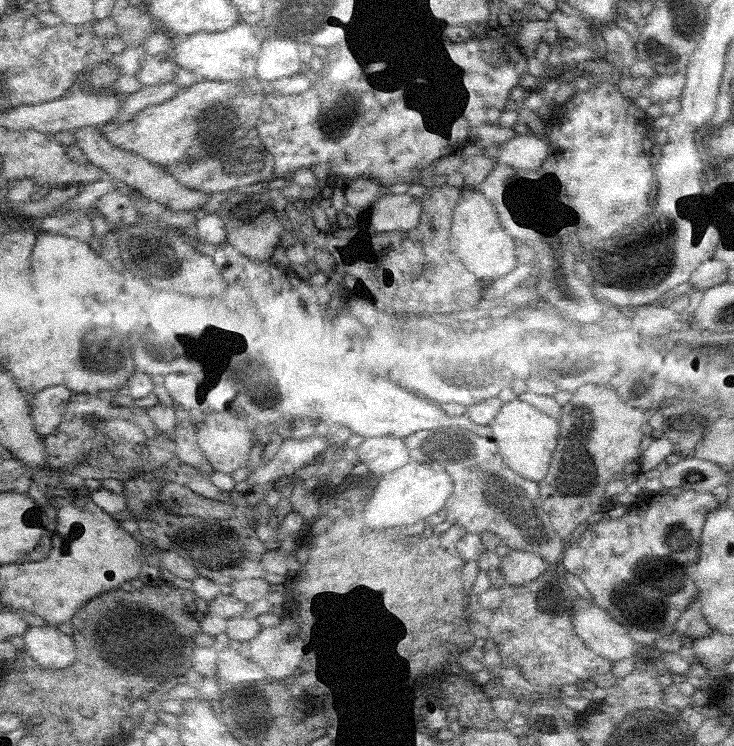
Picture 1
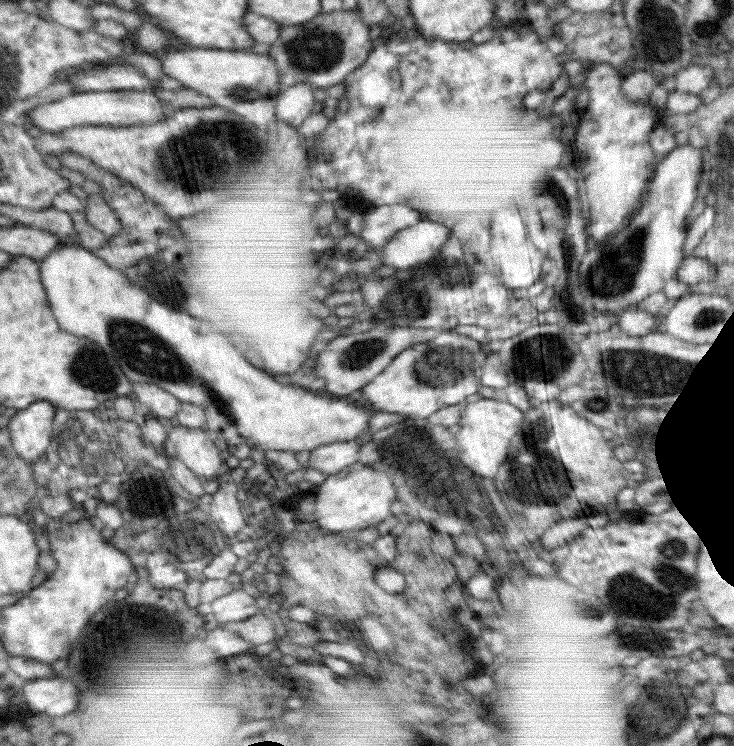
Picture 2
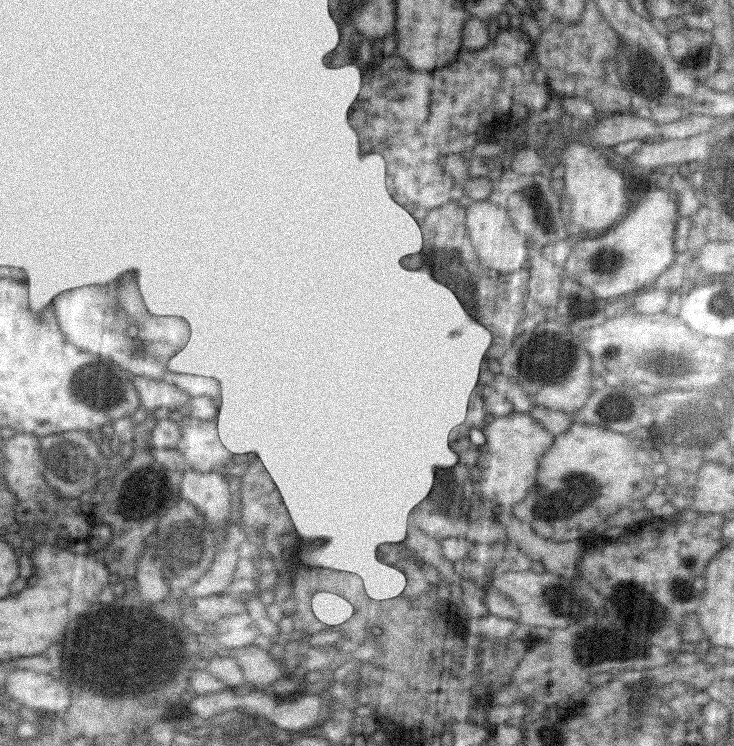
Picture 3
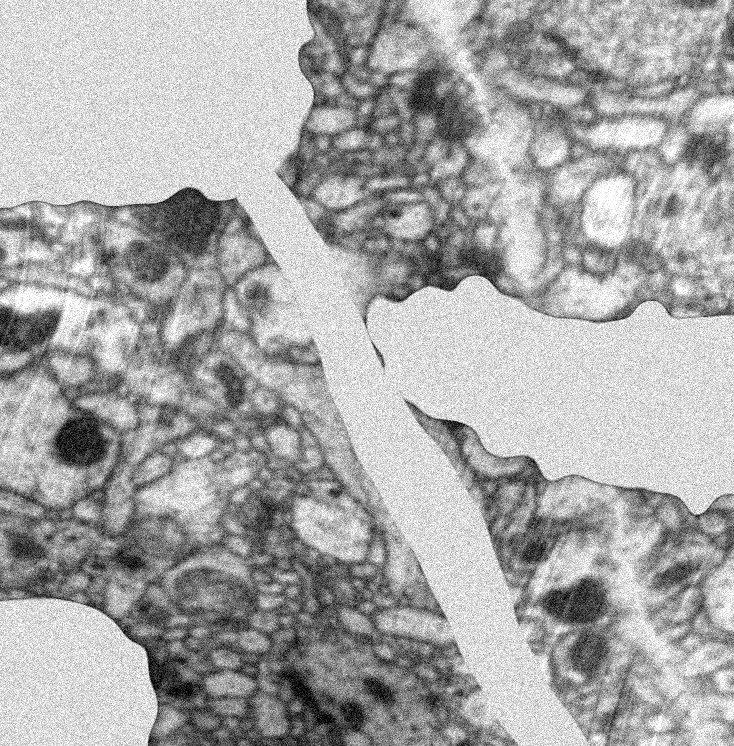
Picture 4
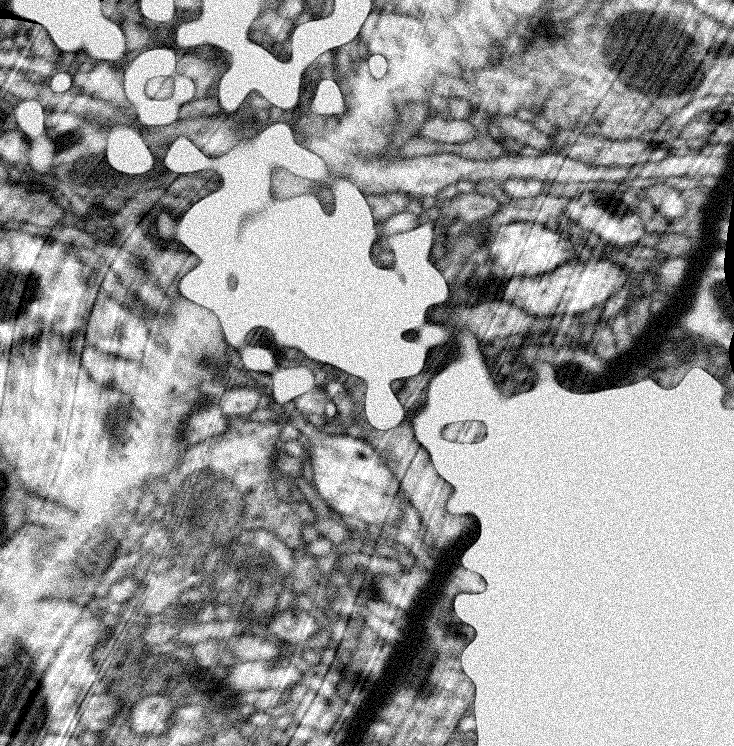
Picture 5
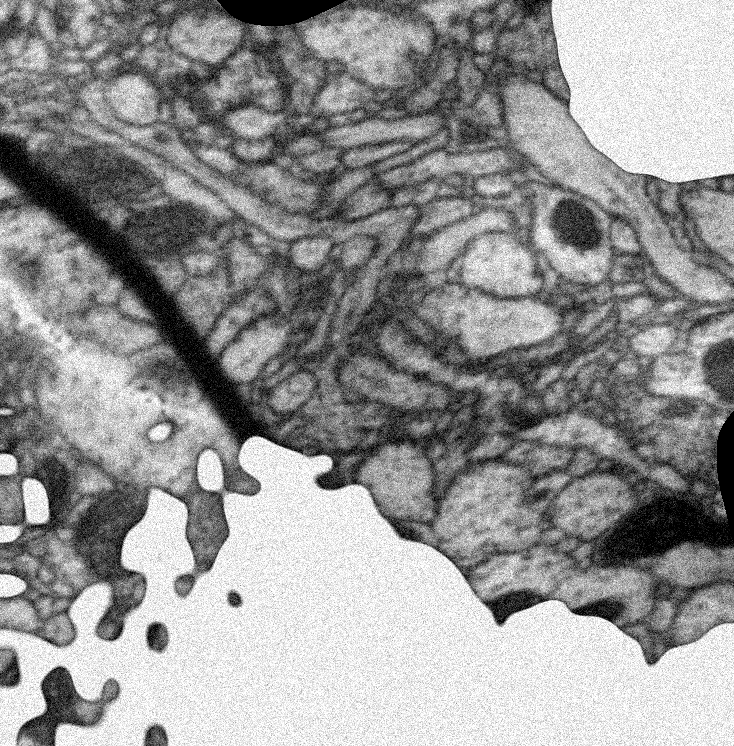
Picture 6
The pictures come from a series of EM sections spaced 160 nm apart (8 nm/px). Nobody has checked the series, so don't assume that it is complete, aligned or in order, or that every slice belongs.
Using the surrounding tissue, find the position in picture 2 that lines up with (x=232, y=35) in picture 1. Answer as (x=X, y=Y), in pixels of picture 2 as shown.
(x=257, y=58)

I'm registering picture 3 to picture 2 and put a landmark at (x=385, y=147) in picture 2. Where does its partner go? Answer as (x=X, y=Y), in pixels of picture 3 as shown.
(x=373, y=142)

